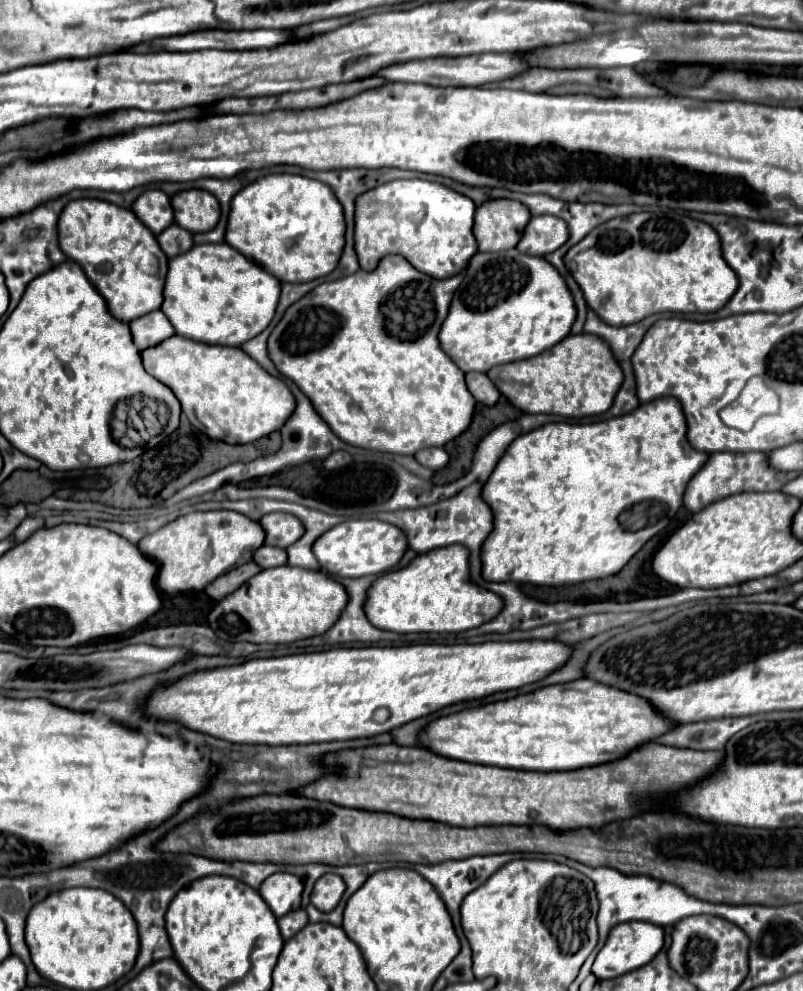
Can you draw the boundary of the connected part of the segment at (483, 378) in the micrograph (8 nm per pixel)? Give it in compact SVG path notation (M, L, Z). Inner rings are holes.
M468 372L466 374L466 386L470 390L470 394L480 402L480 404L486 404L486 406L492 406L498 402L500 398L500 392L498 388L494 386L494 382L490 382L490 378L482 372Z

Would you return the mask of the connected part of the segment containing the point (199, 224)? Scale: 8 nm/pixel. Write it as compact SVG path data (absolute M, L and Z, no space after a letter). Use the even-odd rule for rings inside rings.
M184 190L172 196L174 220L184 230L208 232L220 220L218 200L208 190Z

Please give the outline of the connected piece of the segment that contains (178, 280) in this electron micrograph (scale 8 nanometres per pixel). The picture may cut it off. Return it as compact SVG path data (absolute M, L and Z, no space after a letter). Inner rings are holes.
M226 242L222 244L200 244L170 260L166 288L164 288L164 304L162 312L168 316L176 334L186 336L204 344L222 344L222 346L240 346L250 338L258 336L274 318L278 298L280 298L280 282L272 274L266 274L260 266L250 262L246 256L238 254L238 250L230 248Z

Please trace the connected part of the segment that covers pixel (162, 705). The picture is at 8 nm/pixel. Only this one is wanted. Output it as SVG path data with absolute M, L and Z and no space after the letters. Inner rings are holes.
M502 640L452 646L334 648L282 658L254 658L240 666L194 672L164 690L158 688L146 702L146 714L176 720L234 744L282 746L370 738L452 704L534 684L562 668L572 650L574 644L560 640ZM378 708L390 712L384 724L372 718Z

